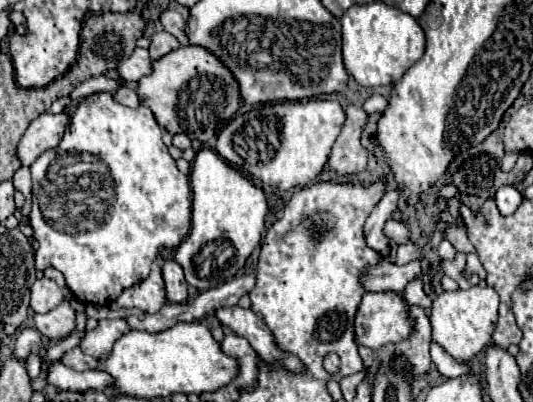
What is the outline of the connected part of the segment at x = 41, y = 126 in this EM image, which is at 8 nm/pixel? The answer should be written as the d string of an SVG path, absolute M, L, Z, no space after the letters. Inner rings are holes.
M41 113L39 117L35 117L31 121L31 125L27 127L25 135L19 141L17 147L17 155L21 159L23 165L31 165L35 163L47 149L53 149L59 145L59 141L63 139L65 127L69 123L69 115L67 113Z

